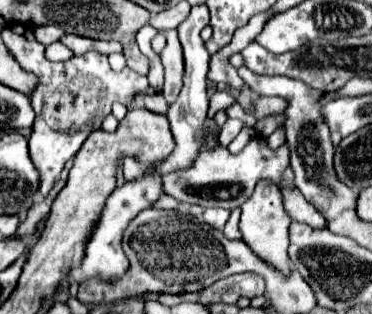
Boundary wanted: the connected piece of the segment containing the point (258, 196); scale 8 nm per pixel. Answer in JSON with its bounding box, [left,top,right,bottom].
[241,181,291,277]

